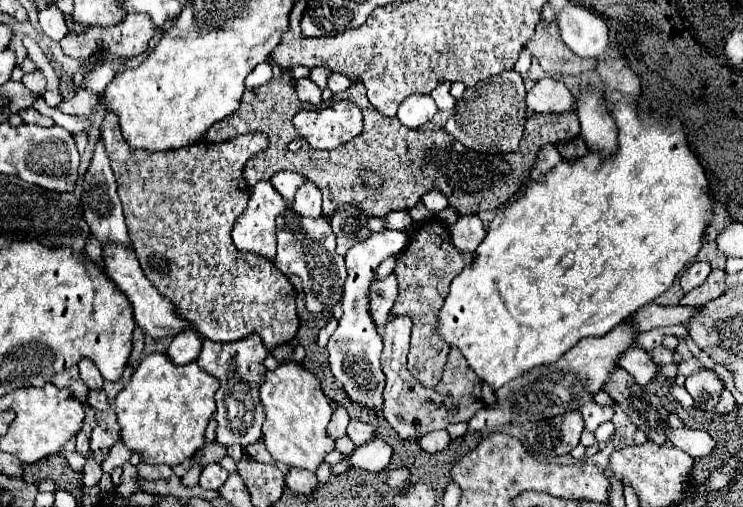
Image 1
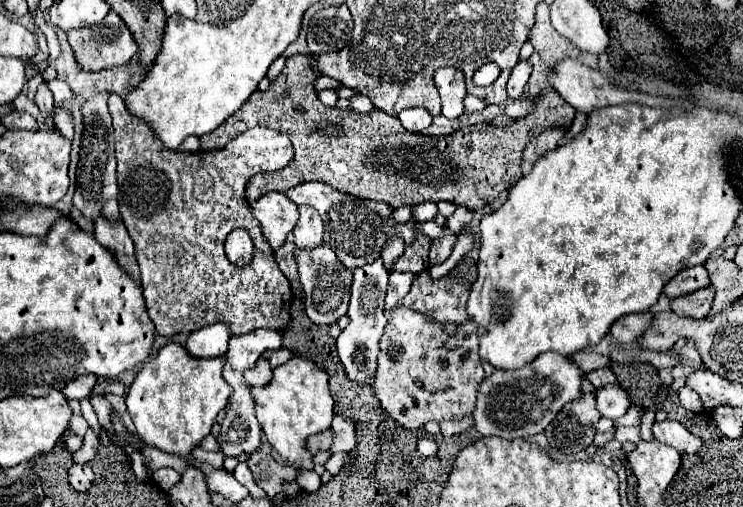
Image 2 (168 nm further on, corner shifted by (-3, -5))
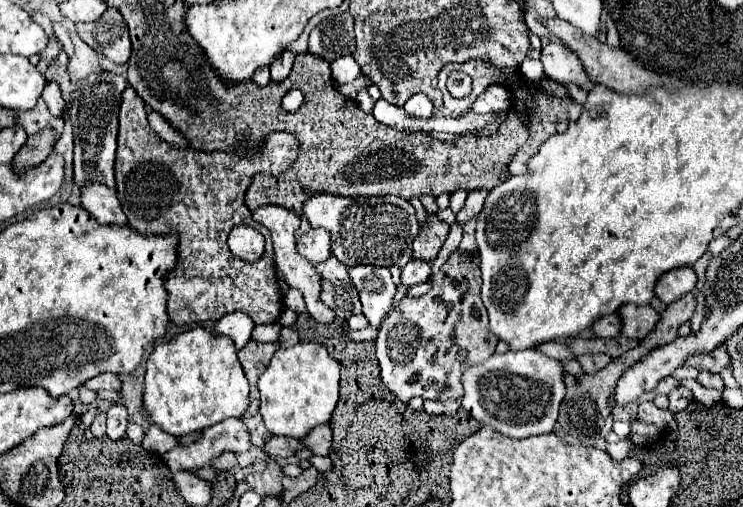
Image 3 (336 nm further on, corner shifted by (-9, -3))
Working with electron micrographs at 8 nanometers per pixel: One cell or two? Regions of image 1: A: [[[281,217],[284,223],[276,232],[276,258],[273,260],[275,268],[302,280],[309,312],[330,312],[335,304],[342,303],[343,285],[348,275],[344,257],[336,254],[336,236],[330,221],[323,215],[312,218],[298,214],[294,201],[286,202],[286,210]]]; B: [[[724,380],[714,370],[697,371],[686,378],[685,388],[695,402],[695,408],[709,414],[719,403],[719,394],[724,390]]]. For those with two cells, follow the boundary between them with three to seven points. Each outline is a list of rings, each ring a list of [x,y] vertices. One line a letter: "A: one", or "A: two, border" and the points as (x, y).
A: one
B: one

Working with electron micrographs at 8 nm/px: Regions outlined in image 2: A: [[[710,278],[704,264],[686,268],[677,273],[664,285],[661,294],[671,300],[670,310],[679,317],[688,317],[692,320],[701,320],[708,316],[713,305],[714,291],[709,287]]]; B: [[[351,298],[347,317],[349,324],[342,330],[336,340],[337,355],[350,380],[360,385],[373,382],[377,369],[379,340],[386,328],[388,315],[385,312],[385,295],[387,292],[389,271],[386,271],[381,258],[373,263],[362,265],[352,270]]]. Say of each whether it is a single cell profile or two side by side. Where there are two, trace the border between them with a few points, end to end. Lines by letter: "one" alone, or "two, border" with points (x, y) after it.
A: two, border (708, 286), (675, 296), (671, 300)
B: one

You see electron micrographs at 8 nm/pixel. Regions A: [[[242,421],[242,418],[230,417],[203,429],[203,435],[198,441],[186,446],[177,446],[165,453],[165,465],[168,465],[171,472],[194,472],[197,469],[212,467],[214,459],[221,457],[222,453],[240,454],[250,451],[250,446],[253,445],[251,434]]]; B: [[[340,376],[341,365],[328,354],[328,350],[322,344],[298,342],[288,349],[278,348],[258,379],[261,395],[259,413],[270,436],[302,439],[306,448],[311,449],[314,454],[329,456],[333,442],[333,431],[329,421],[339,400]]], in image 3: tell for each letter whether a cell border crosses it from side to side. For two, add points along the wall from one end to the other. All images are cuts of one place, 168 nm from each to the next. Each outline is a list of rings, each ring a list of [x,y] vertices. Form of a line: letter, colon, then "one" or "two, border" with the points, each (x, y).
A: one
B: two, border (328, 424), (319, 424), (302, 439)

